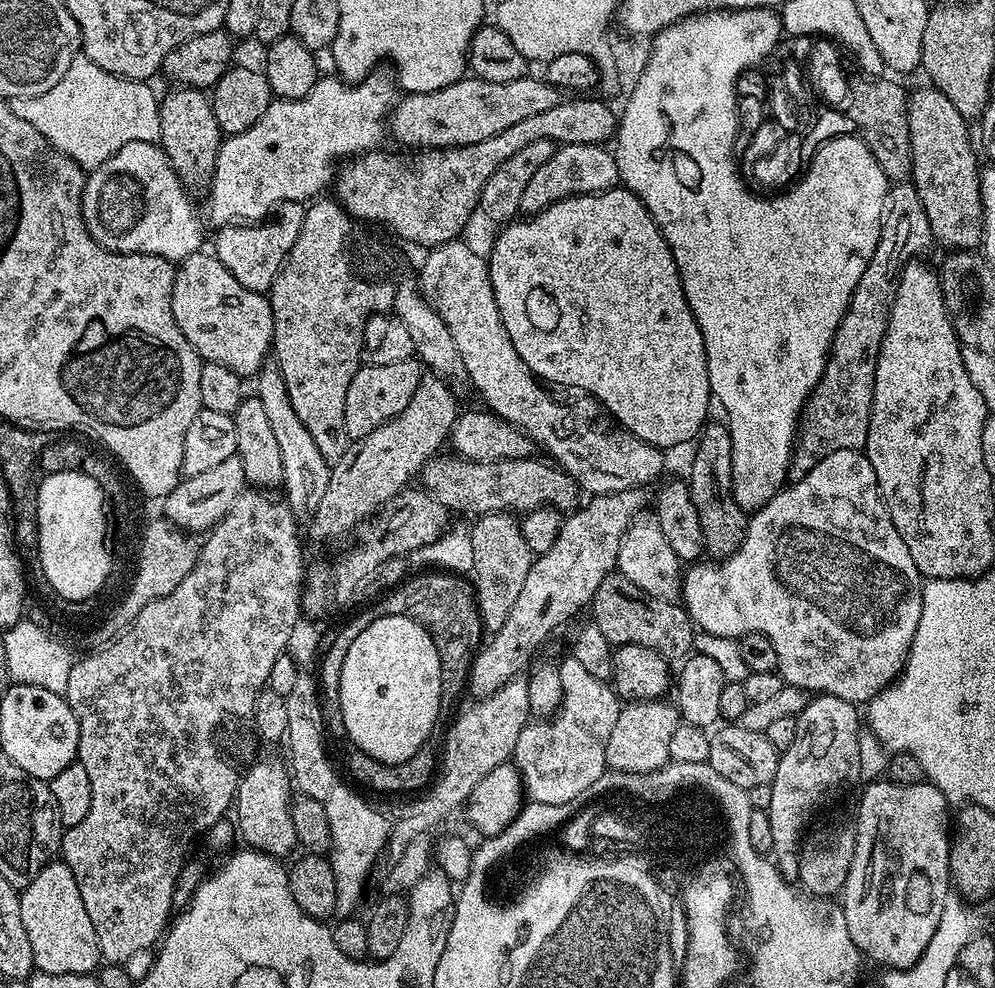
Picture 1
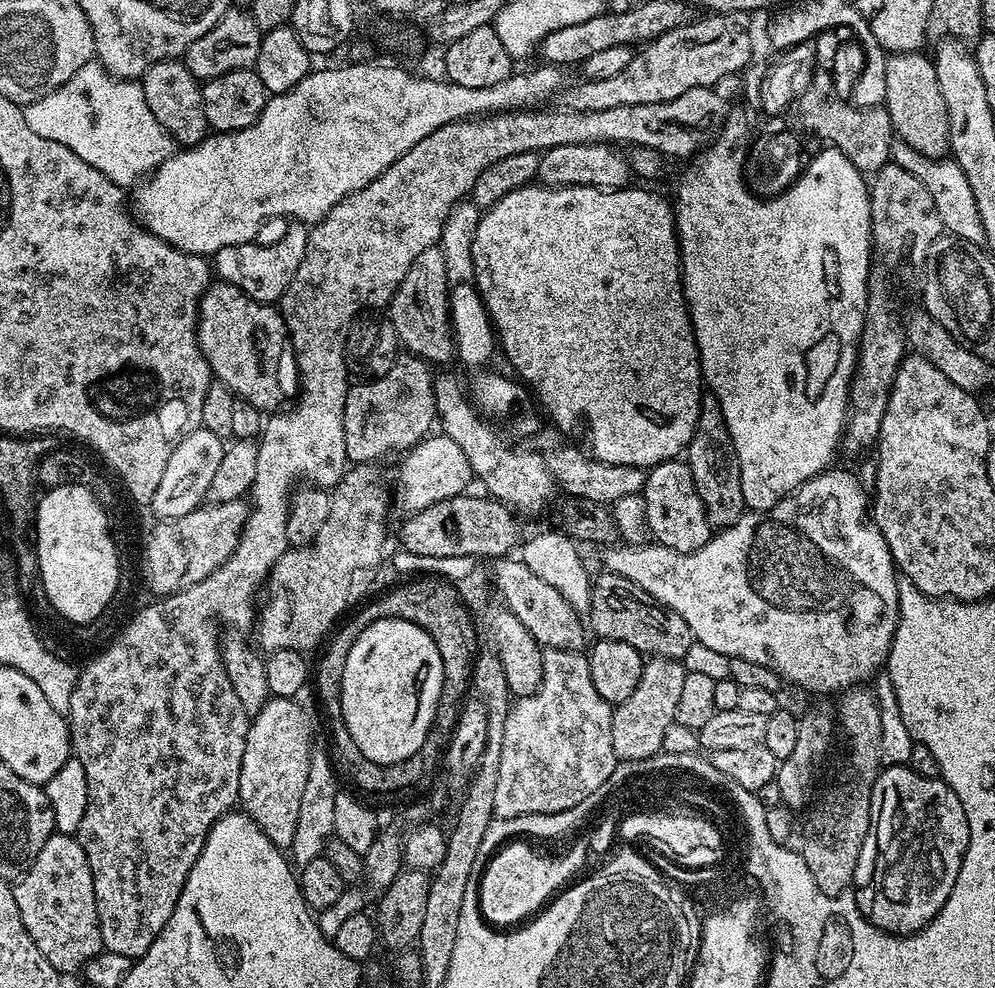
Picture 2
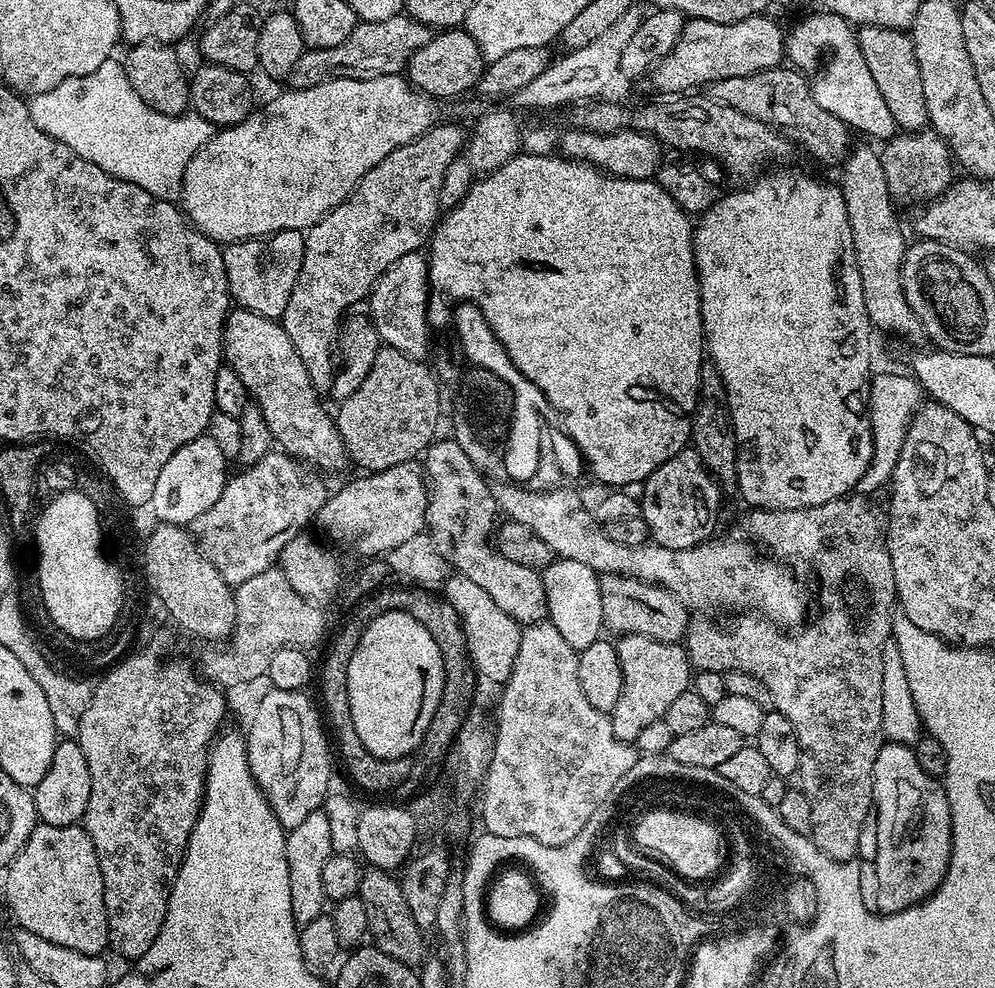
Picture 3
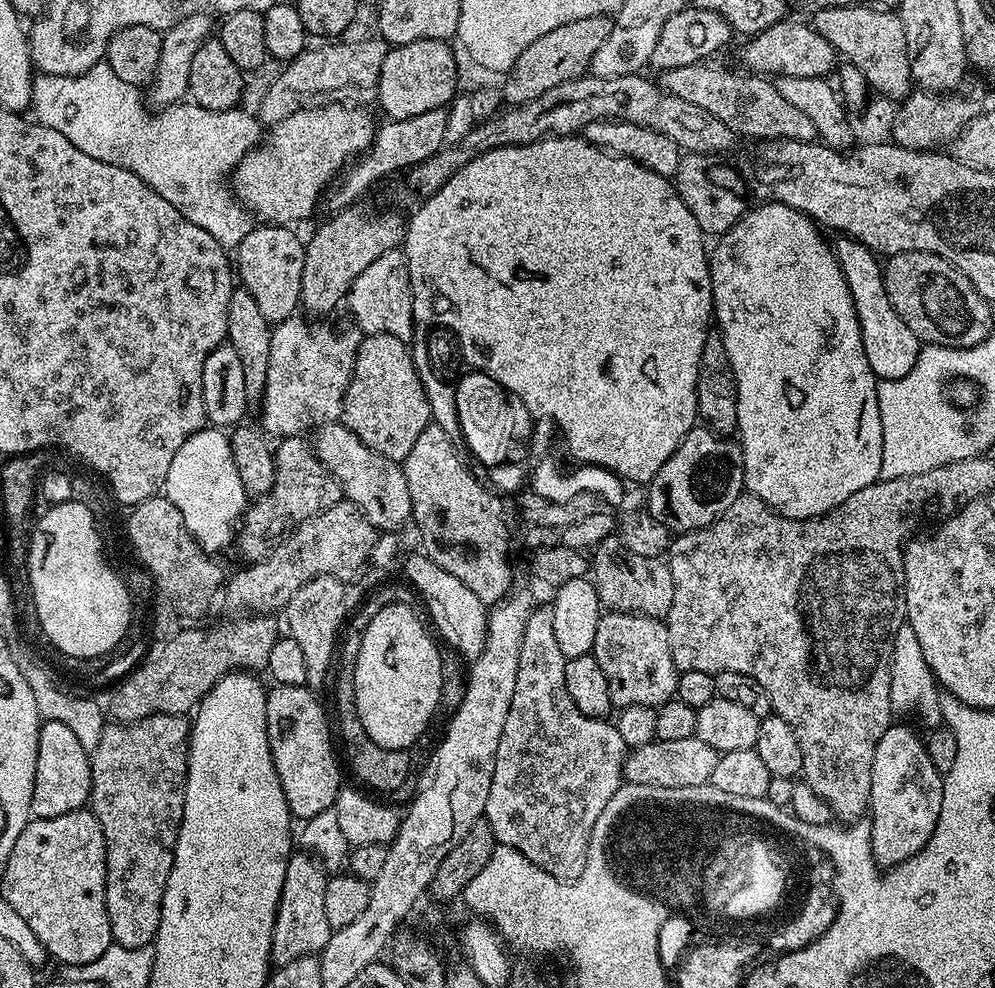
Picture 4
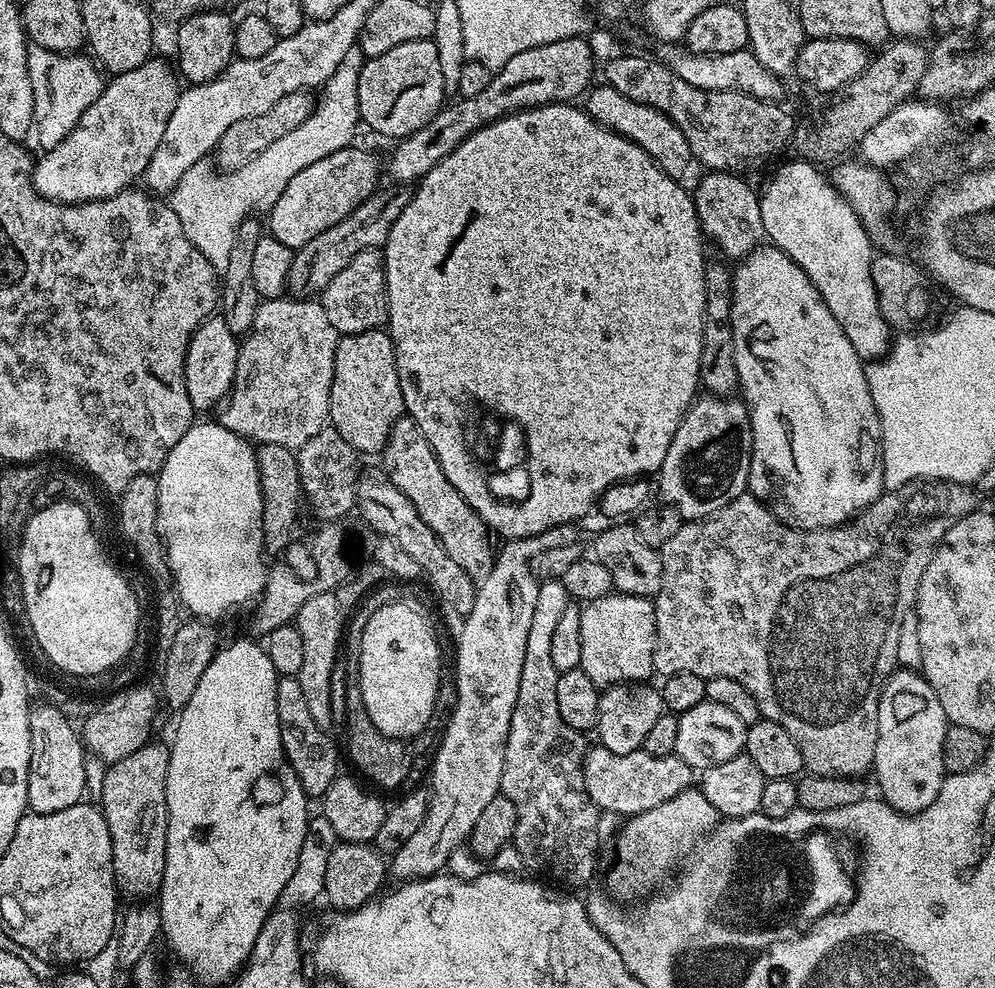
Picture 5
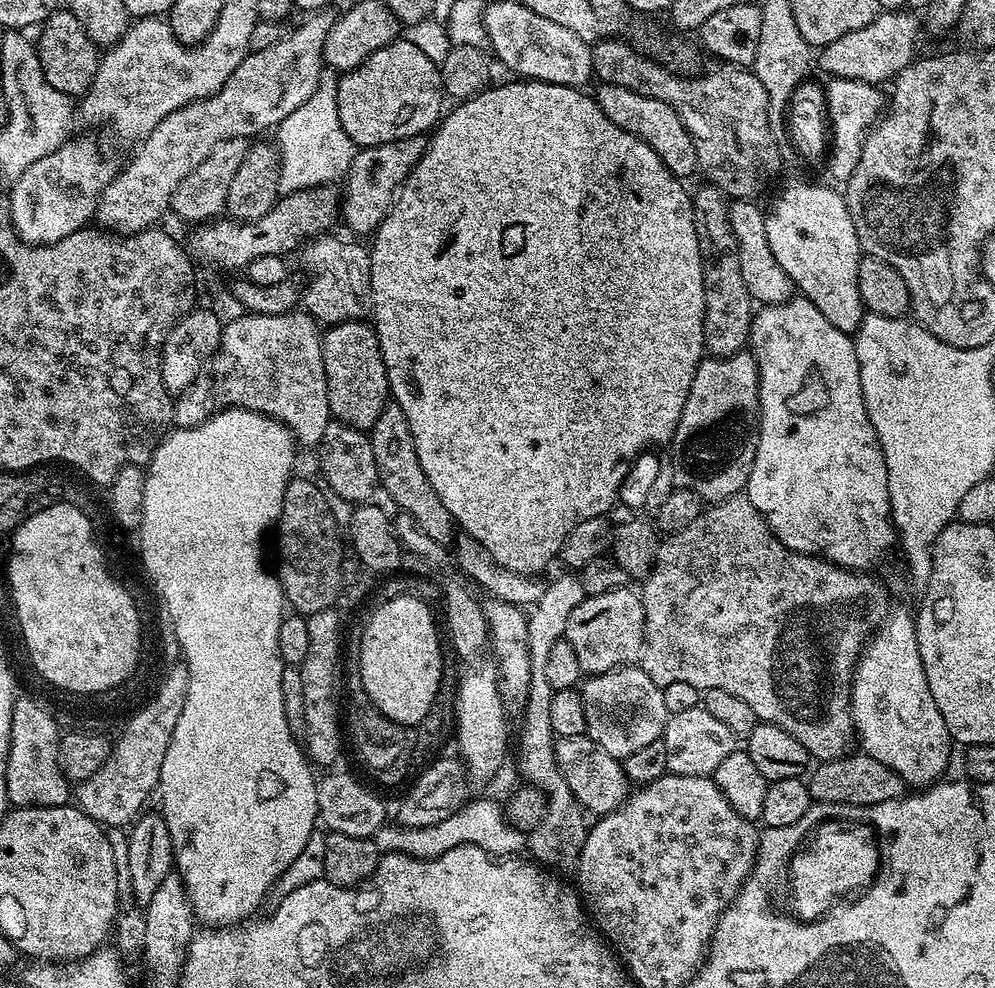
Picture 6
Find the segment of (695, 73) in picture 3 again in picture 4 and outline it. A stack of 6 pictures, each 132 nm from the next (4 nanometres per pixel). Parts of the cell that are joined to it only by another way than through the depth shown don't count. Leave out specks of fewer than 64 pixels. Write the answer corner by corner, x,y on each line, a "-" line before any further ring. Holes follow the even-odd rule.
785,18
779,20
774,26
770,26
766,30
756,33
754,36
747,37
744,49
741,50
740,56
744,59
743,67
752,74
763,74
768,78
779,78
781,76
793,76
794,78
818,78
819,76
827,77
828,71
832,67
837,67
838,53
830,42
826,42
826,38
822,38
822,34
818,34
811,23
800,20
792,20
793,18

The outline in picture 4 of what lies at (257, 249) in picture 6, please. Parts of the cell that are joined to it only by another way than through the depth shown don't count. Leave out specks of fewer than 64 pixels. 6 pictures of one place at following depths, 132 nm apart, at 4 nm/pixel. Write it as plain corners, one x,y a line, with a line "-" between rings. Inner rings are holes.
439,108
426,110
426,114
414,114
414,118
388,120
384,124
381,123
377,127
376,137
372,140
368,151
359,158
353,159
327,189
326,204
328,200
329,208
327,211
335,214
342,208
351,208
353,204
364,198
360,196
366,195
379,180
392,176
395,172
403,173
444,147
447,116
447,111

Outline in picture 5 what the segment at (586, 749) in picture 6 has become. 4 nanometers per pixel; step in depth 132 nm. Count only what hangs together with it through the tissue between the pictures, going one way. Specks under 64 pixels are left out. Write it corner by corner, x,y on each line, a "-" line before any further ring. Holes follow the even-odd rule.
593,746
585,751
583,769
584,785
597,808
604,814
617,812
620,818
637,816
646,810
654,810
654,806
662,806
662,802
674,798
674,794
682,794
682,790
691,788
694,784
694,769
675,754
655,756
643,750
630,754
614,754
605,748

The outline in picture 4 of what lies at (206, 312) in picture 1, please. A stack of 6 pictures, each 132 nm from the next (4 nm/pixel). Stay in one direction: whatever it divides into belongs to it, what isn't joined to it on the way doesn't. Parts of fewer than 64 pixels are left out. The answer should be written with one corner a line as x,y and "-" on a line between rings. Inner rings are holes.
343,422
321,423
315,432
316,457
340,483
343,499
353,504
370,521
377,533
399,533
399,528
412,520
410,486
406,482
403,467
397,461
370,450
370,446
366,446
366,442
362,442
362,438
358,438
358,434
351,432

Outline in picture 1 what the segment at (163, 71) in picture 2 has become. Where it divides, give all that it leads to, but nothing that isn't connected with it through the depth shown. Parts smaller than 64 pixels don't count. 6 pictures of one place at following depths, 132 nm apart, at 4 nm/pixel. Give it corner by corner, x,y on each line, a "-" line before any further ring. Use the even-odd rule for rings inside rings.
176,86
165,96
159,97
160,101
160,138
159,145
164,149
166,158
170,166
176,171
176,176
181,184
189,190
201,188
207,189
212,182
212,176
216,172
216,163
218,162
218,150
222,143
222,133
218,126
218,118
214,118
212,101
207,91
198,88
185,88

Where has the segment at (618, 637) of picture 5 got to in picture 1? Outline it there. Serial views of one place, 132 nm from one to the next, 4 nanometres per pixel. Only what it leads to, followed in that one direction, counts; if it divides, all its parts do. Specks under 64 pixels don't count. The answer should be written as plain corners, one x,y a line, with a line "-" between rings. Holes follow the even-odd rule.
667,699
641,700
623,705
610,733
610,742
606,742
606,762
613,772
633,772
646,774
669,764
670,737
682,723
680,712
675,703

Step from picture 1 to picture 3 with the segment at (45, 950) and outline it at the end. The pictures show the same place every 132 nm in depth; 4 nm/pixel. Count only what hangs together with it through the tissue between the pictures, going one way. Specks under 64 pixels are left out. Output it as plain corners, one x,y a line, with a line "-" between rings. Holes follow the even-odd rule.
37,823
30,838
22,846
20,853
7,865
8,877
4,880
4,896
8,899
8,908
19,927
46,938
58,946
70,946
82,954
99,956
109,947
108,919
104,905
104,887
102,870
98,866
98,854
90,834
80,824
70,826
50,826

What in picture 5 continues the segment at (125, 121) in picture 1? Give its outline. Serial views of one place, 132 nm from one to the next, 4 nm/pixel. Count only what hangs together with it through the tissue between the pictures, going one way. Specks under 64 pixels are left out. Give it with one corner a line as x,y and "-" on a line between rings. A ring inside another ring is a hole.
34,43
28,45
28,74
34,96
34,136
40,139
41,149
47,150
58,146
73,130
82,118
85,110
98,98
102,87
102,72
87,55
51,52
-
358,46
351,48
342,57
342,62
338,62
338,70
334,70
327,84
323,85
321,96
315,101
314,110
306,122
302,122
298,130
290,130
290,134
278,138
278,142
270,142
266,150
238,170
219,172
211,163
201,162
182,174
178,186
170,193
172,209
178,214
178,222
182,222
182,230
186,230
190,242
194,242
216,273
224,273
230,263
232,239
244,220
256,211
261,214
271,212
274,202
278,202
278,194
286,190
286,182
290,182
298,170
306,170
306,166
318,162
318,158
326,158
326,154
334,154
334,150
347,148
355,141
352,139
356,136
356,124
361,123
358,74
365,59

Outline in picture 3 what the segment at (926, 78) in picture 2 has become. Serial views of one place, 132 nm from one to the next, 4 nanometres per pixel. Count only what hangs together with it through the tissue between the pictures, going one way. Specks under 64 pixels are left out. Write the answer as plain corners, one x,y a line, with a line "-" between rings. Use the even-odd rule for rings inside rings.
863,25
856,33
856,41
862,50
864,59
862,68
873,76
886,102
886,110
894,114
894,122
897,129
906,132
919,132
928,124
928,111
926,110
926,93
922,90
922,70
918,68
918,58
914,55
914,42
907,31
899,28
887,28
886,26

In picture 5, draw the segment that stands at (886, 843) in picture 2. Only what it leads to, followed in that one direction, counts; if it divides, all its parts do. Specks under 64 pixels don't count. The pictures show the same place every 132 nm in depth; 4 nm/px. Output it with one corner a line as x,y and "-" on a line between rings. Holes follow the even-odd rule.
897,670
889,676
878,702
878,746
874,750
874,773
880,783
879,795
895,812
913,816
926,810
926,806
938,798
946,775
942,762
942,742
946,742
948,725
942,702
938,702
938,694
930,690
919,671

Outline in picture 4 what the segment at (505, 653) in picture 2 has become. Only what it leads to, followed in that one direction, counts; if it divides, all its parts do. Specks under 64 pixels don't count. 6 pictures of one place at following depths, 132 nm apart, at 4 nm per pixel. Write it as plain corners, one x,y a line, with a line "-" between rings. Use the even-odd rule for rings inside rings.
426,554
419,555
403,557
403,579
415,589
421,601
425,600
428,603
428,612
432,615
431,627
438,636
440,631
439,639
444,639
452,647
449,649
455,650
465,661
478,659
486,646
488,608
482,602
482,598
478,598
478,594
474,594
474,590
469,590
459,578
454,578
454,574
442,570
442,566
438,566
438,562
434,562

